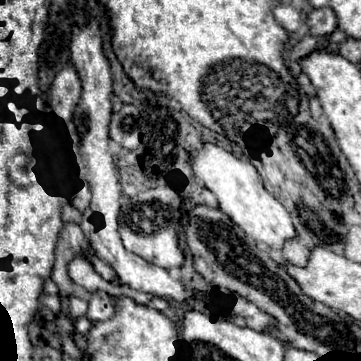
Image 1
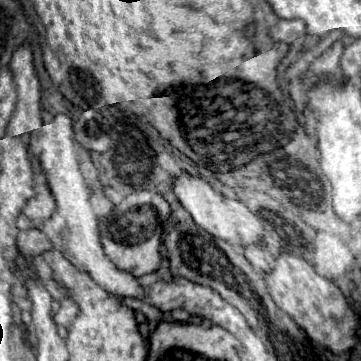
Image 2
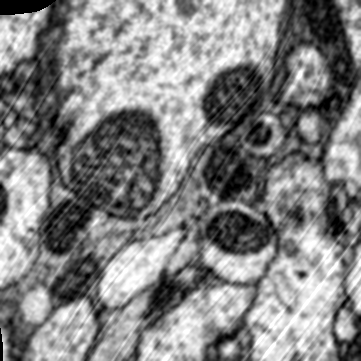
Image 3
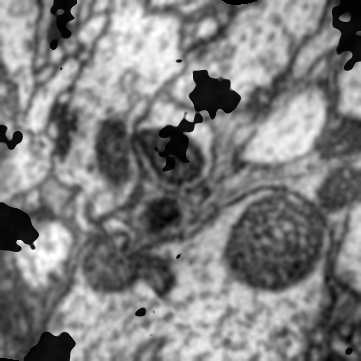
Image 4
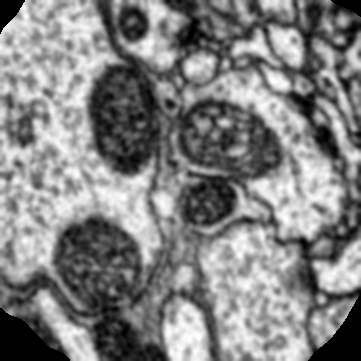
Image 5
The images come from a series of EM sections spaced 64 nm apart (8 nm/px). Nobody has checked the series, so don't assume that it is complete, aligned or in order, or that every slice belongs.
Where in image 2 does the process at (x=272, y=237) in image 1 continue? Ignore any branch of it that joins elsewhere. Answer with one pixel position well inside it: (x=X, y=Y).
(x=229, y=220)

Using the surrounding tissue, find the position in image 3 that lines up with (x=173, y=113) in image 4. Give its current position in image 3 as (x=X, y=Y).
(x=238, y=268)

